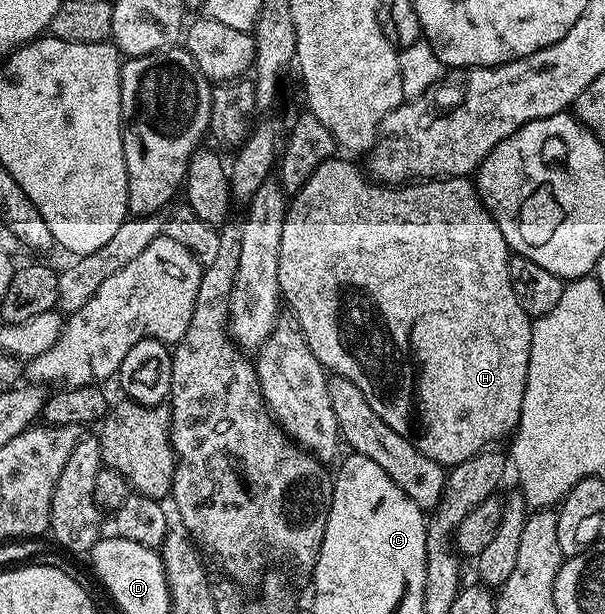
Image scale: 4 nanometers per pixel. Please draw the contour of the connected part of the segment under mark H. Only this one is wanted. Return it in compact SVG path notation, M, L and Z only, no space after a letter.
M334 156L328 158L323 164L319 164L319 168L315 168L315 172L307 180L307 184L303 184L303 188L299 188L299 192L292 195L291 201L288 203L285 219L283 220L283 241L279 244L279 288L281 289L281 297L287 303L287 306L289 302L290 307L288 306L288 309L293 317L296 318L299 328L311 348L311 352L315 352L315 360L319 360L319 364L324 366L326 371L333 374L342 374L347 380L351 380L351 384L355 384L355 388L359 388L359 392L363 392L363 396L367 396L367 404L371 404L371 408L375 408L375 416L379 416L391 428L395 428L395 432L411 436L411 441L417 445L419 452L423 452L431 460L440 462L446 468L455 467L463 460L475 456L481 450L497 444L500 438L508 439L519 424L519 416L523 408L523 392L527 384L527 368L529 367L529 357L531 356L533 322L529 314L523 312L519 300L515 300L515 288L511 288L511 276L509 275L511 251L509 245L507 240L503 240L503 232L499 232L499 224L495 224L491 212L487 212L487 208L481 203L481 198L477 195L476 185L468 177L414 180L408 184L401 185L380 184L366 177L363 170L363 175L361 175L361 170L355 163L348 162L347 159L341 157Z

